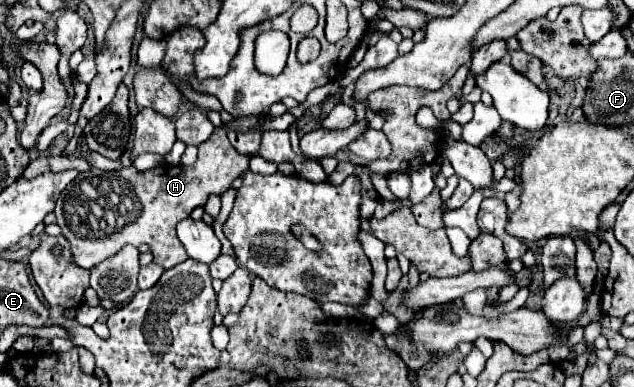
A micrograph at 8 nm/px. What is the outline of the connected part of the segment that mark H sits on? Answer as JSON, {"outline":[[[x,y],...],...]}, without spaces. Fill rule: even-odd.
{"outline":[[[215,129],[213,135],[199,145],[199,157],[189,167],[161,165],[149,171],[137,171],[131,165],[119,171],[89,169],[79,173],[79,177],[63,189],[55,205],[57,225],[71,245],[75,265],[91,269],[107,259],[107,255],[115,255],[126,244],[135,247],[149,245],[149,249],[153,249],[153,263],[159,263],[165,269],[183,263],[187,253],[175,235],[175,225],[181,219],[187,219],[195,207],[203,207],[211,193],[221,195],[227,191],[231,181],[249,169],[249,159],[251,157],[247,155],[235,153],[225,129]],[[93,203],[101,207],[101,213],[95,211]],[[115,225],[125,227],[115,231]]]}

